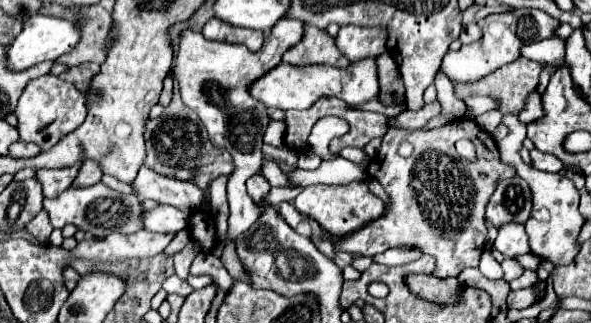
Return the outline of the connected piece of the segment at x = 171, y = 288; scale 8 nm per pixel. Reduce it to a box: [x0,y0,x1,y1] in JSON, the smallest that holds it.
[163,275,193,297]

